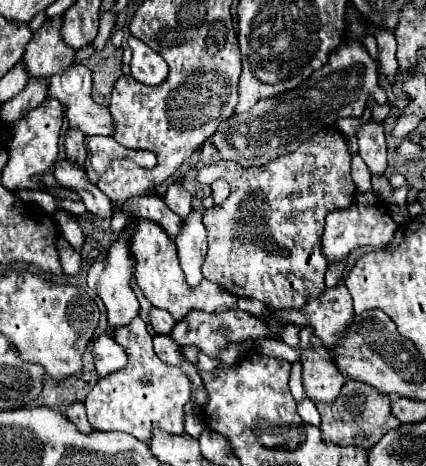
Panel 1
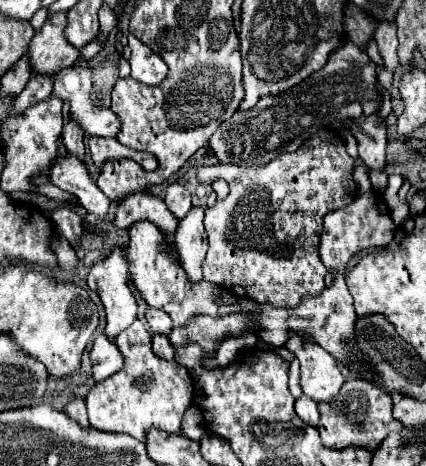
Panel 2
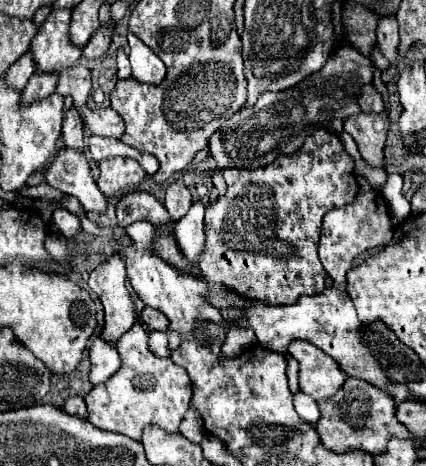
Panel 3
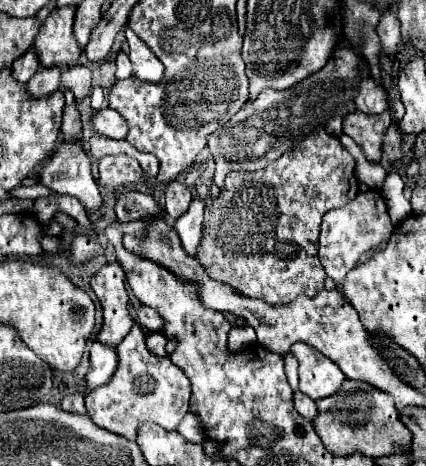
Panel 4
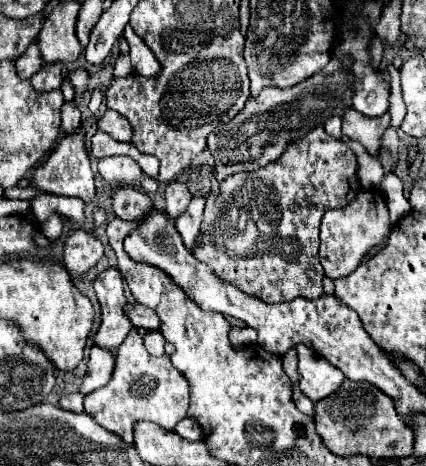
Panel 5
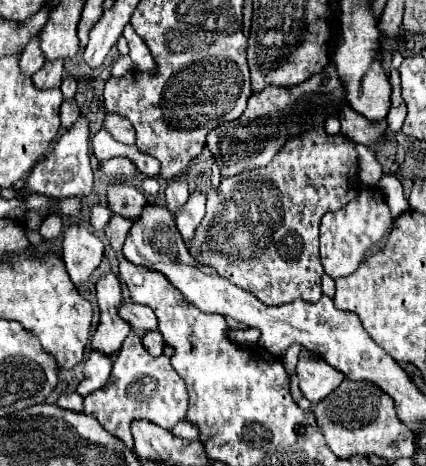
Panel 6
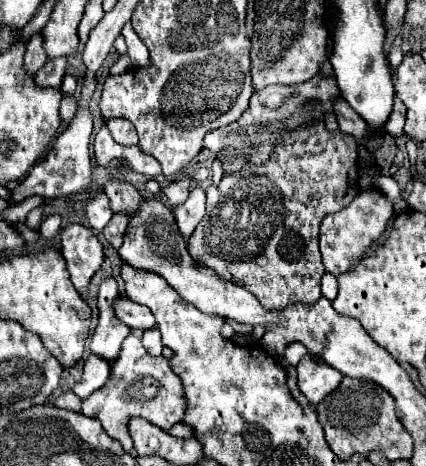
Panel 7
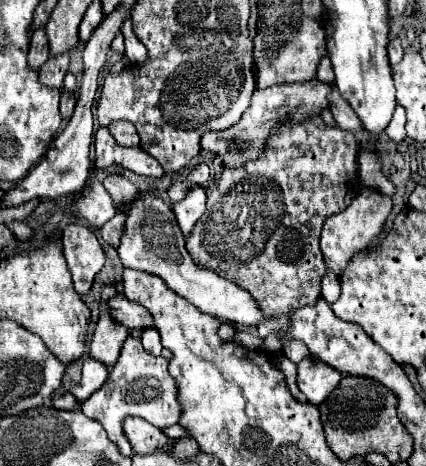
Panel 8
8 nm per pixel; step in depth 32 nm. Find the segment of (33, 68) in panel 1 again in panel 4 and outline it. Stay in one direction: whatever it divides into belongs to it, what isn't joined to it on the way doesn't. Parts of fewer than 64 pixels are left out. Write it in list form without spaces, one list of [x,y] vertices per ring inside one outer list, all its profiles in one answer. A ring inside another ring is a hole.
[[[76,4],[54,8],[50,16],[42,22],[42,28],[34,40],[34,48],[38,52],[38,60],[44,68],[52,66],[70,66],[76,64],[82,48],[76,44],[72,36]]]

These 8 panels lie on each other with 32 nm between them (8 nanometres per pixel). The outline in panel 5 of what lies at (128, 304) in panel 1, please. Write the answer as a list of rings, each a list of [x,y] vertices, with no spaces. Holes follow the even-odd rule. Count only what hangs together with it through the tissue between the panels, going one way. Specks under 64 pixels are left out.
[[[104,270],[94,282],[94,290],[102,308],[102,324],[94,334],[94,344],[100,348],[114,350],[124,342],[124,338],[132,330],[132,322],[128,322],[122,312],[126,306],[126,298],[120,270]]]

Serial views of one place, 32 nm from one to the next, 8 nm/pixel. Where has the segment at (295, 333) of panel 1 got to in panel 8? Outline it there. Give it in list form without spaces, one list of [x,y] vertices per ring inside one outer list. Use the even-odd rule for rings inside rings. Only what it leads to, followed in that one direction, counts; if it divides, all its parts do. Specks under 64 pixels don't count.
[[[312,356],[298,362],[298,388],[314,406],[320,406],[328,398],[328,394],[338,386],[340,378],[342,374],[338,370]]]

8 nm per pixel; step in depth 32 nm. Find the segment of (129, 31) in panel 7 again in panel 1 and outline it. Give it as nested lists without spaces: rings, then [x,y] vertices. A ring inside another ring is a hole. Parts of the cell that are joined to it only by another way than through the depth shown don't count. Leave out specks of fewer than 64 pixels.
[[[130,36],[128,46],[132,48],[132,78],[144,84],[160,84],[168,76],[168,64],[160,54],[150,50],[142,40]]]

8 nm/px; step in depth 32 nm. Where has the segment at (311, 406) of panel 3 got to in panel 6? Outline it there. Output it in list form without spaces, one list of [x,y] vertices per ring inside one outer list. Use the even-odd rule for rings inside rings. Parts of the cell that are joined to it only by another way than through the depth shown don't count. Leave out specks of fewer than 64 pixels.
[[[292,374],[290,376],[290,392],[292,392],[292,398],[294,398],[294,402],[302,408],[302,410],[308,410],[312,404],[304,398],[304,394],[300,392],[300,388],[298,388],[298,378]]]

